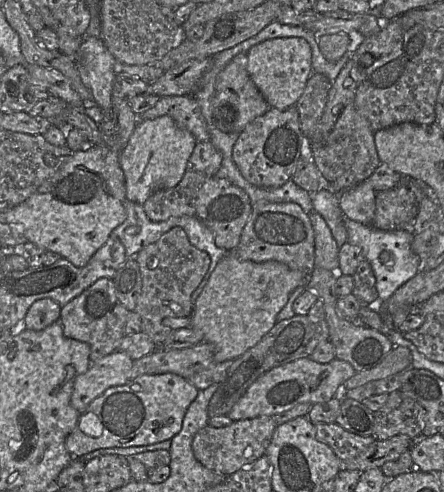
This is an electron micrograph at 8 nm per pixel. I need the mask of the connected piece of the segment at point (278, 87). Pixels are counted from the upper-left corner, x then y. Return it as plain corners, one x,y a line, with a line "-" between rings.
296,37
271,39
252,47
247,55
247,71
270,107
285,111
295,106
313,72
308,42

